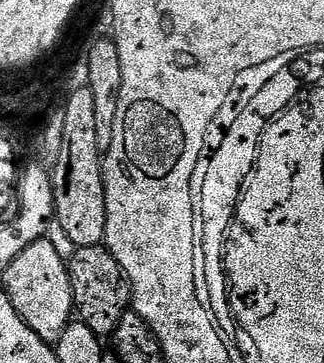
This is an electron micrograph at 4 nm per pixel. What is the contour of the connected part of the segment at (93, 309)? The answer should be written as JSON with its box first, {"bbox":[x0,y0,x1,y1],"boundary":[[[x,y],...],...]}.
{"bbox":[67,244,130,338],"boundary":[[[94,244],[75,250],[68,260],[67,273],[70,276],[70,289],[73,290],[74,304],[82,323],[89,326],[101,338],[107,338],[115,331],[120,318],[130,307],[130,280],[113,258],[106,245]]]}

